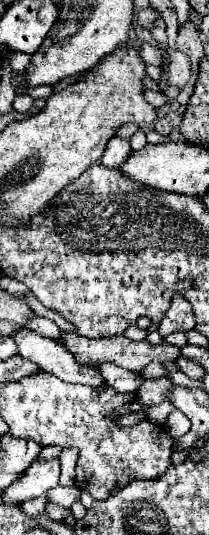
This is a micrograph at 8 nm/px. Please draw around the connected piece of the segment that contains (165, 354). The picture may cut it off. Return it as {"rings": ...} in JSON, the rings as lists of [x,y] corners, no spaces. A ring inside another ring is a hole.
{"rings":[[[62,332],[62,336],[64,336],[64,346],[74,354],[74,358],[78,362],[82,362],[86,366],[100,364],[100,362],[114,362],[120,368],[126,368],[132,372],[142,372],[146,368],[146,364],[150,364],[150,362],[174,362],[180,356],[180,348],[166,344],[166,342],[162,342],[162,344],[150,344],[148,340],[134,342],[126,336],[108,336],[108,338],[92,340],[92,338],[84,338],[78,334],[68,334],[68,332]]]}

